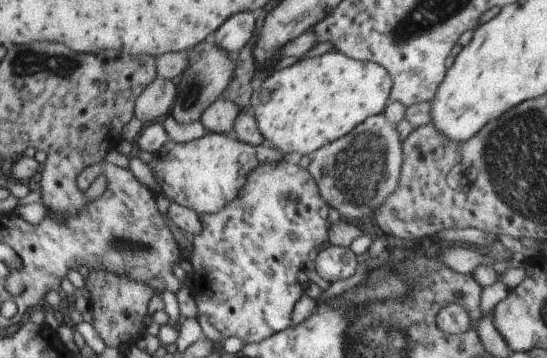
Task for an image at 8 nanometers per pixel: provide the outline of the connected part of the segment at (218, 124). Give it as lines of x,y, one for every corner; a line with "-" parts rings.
225,96
213,103
201,120
211,132
230,135
235,132
240,112
237,103

